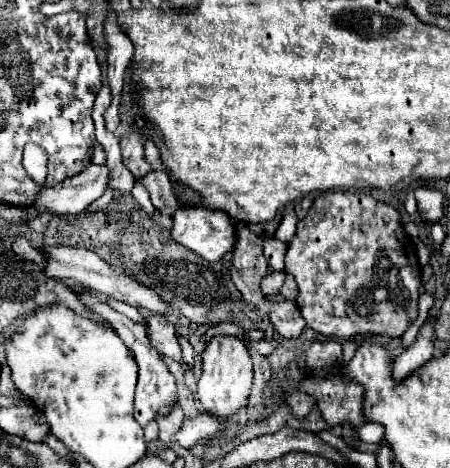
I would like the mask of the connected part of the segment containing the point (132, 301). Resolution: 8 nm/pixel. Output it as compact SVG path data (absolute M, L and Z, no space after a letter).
M47 246L47 248L41 248L45 254L47 254L47 266L45 266L45 276L49 278L57 278L57 280L65 280L65 282L77 282L85 288L91 288L95 292L101 292L101 294L107 294L119 302L125 302L129 306L135 306L135 308L145 308L145 310L151 310L151 312L157 312L157 314L169 314L169 302L161 300L153 290L141 286L137 280L125 276L123 272L119 272L117 268L109 266L105 260L101 260L97 254L85 250L85 248L67 248L67 246Z

